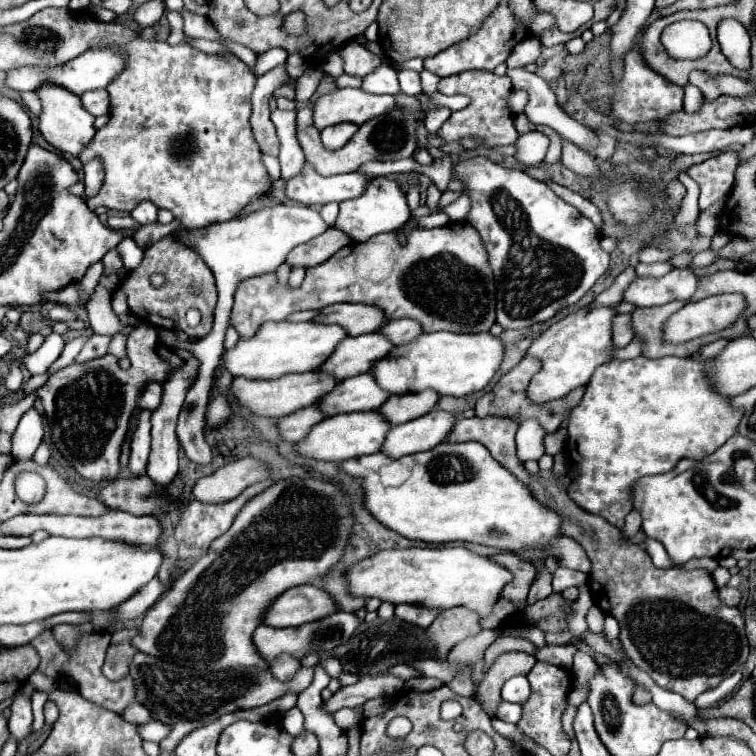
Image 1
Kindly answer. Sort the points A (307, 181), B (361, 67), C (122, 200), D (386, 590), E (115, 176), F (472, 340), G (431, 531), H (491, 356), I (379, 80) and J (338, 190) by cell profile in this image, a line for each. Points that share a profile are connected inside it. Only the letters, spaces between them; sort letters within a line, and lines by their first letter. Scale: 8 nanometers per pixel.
A J
B
C E
D
F H
G
I

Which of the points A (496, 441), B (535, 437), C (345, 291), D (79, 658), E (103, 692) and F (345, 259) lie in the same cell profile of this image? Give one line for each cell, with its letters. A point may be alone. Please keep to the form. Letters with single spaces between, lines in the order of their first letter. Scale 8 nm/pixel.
A
B
C F
D E

